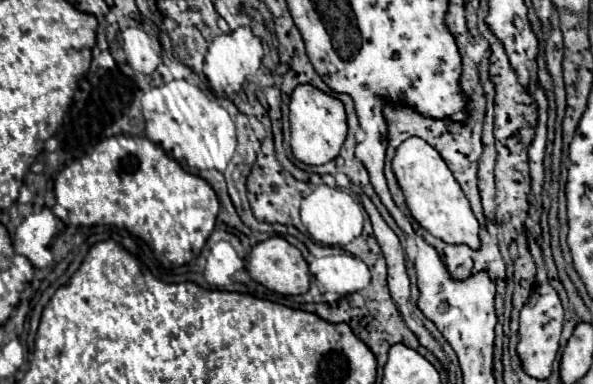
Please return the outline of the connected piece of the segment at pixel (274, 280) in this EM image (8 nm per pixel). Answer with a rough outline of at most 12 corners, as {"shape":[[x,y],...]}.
{"shape":[[281,236],[259,242],[245,268],[287,296],[311,286],[303,254]]}

